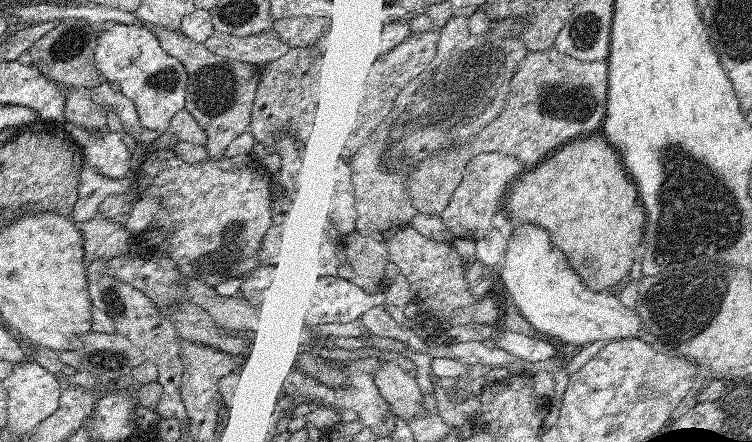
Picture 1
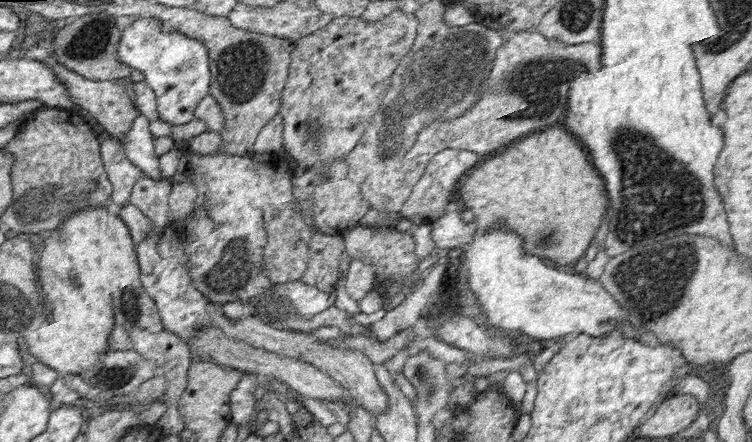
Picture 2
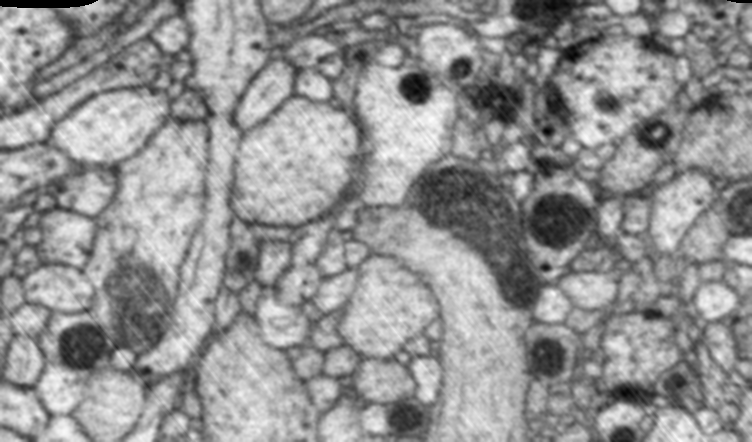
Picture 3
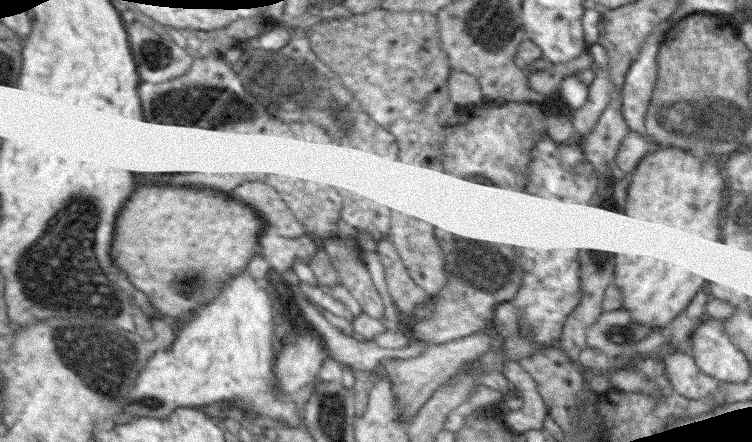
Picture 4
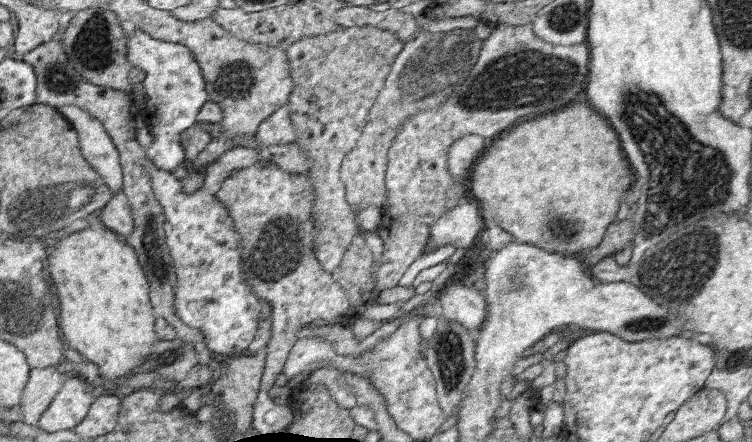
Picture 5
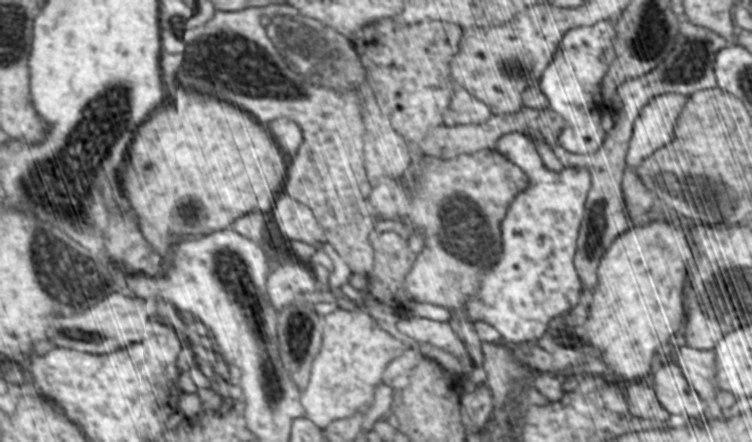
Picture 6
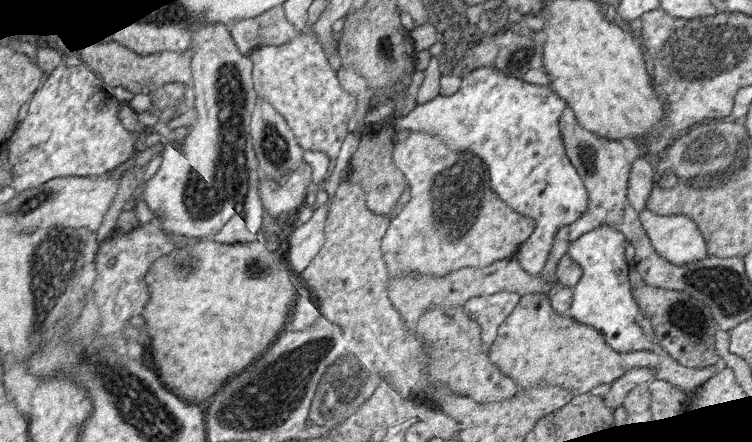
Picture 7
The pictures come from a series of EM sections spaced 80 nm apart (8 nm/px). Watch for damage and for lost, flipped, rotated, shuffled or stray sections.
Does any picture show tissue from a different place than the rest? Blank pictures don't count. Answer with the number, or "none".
3

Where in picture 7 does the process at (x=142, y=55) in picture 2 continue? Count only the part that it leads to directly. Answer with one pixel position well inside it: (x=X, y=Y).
(x=602, y=298)

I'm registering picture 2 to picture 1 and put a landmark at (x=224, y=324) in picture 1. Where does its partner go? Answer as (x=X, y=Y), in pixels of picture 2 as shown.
(x=226, y=342)

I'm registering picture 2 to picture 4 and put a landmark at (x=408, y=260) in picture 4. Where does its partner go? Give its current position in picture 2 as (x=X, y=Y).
(x=309, y=251)

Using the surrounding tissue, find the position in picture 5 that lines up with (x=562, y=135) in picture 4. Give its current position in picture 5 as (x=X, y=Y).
(x=183, y=197)

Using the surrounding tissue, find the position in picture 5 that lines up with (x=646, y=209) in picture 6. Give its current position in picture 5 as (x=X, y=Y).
(x=105, y=221)

